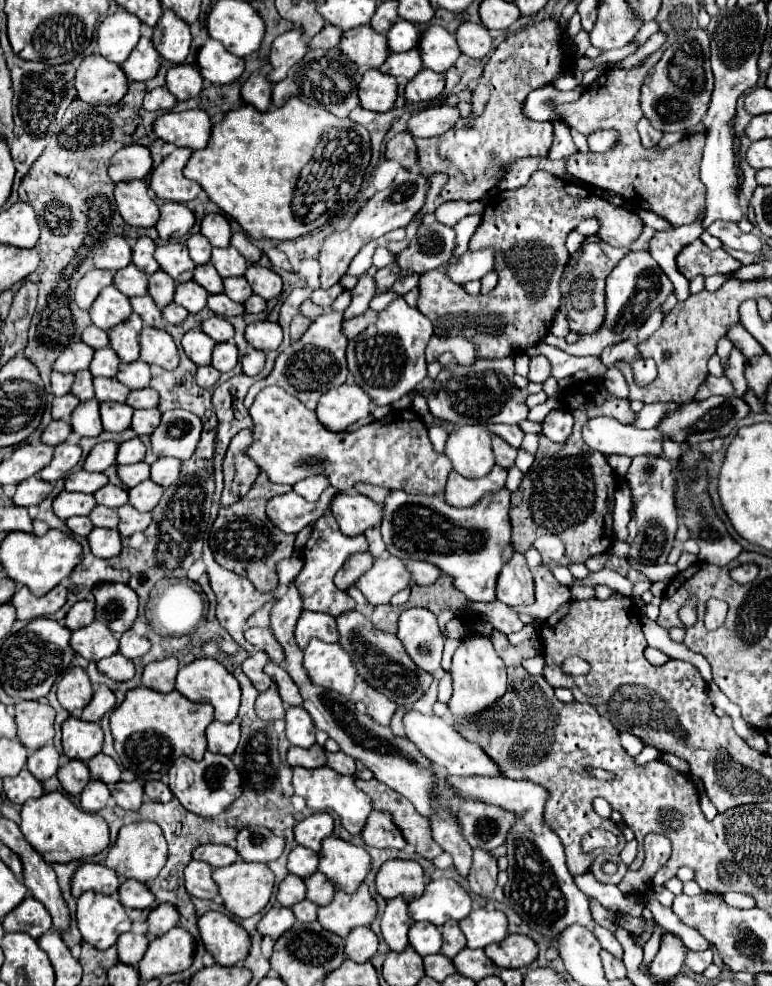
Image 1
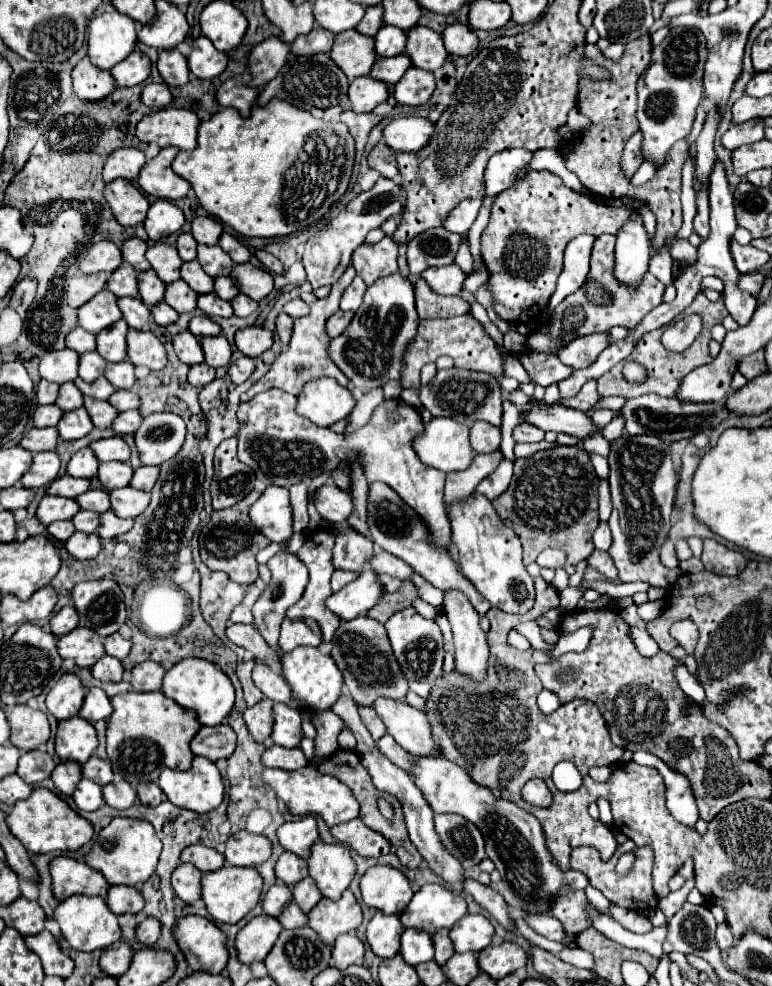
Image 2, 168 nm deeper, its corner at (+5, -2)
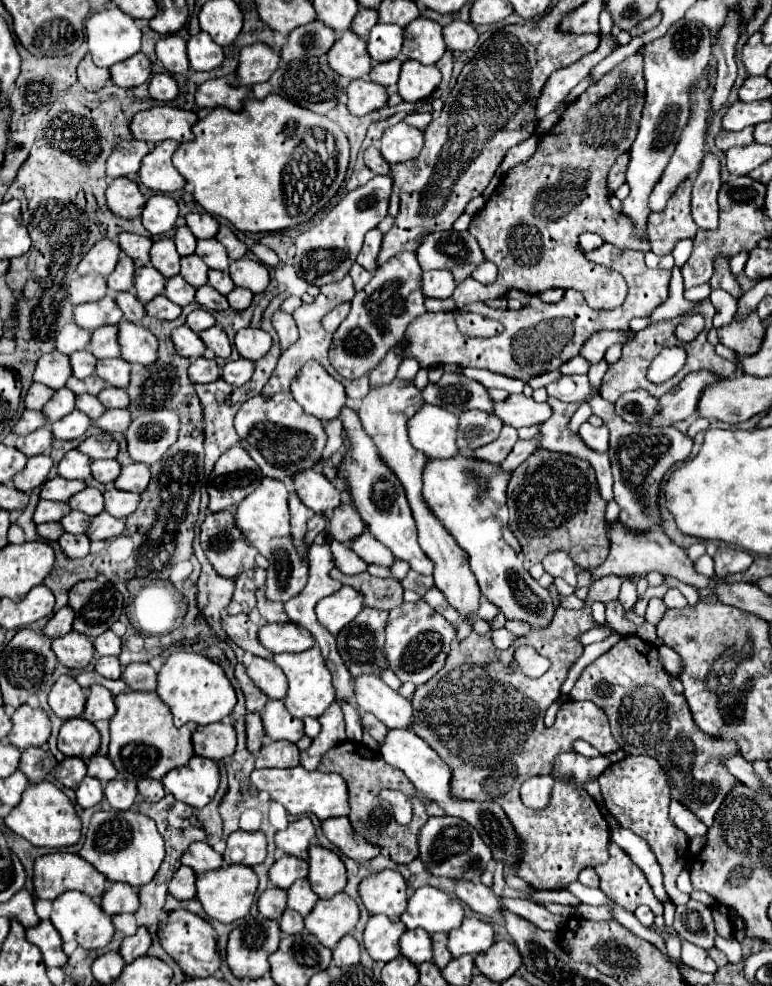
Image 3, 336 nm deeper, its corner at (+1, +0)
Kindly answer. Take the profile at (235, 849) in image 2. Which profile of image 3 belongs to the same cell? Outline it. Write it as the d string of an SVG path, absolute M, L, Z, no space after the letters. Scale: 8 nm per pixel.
M234 831L226 841L224 851L224 863L240 863L254 867L266 859L266 835L262 831L246 833L246 831Z

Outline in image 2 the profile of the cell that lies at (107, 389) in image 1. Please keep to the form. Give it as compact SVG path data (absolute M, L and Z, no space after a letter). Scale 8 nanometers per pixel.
M80 377L78 379L74 379L74 385L82 391L82 395L90 395L90 397L94 397L94 399L108 399L116 389L112 387L112 383L108 383L108 379L104 379L104 377L98 377L96 381L92 381L92 383L86 383L86 381L82 381Z

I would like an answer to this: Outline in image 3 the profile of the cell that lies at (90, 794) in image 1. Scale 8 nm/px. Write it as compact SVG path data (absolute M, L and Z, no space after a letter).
M84 777L76 789L76 797L78 797L80 807L84 807L84 809L94 807L96 803L100 803L104 799L104 787L100 781L96 781L92 777Z

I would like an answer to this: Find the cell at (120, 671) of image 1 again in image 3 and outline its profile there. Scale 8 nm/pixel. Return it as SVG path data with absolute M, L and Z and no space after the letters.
M100 657L96 661L96 671L108 679L120 679L122 675L122 665L118 657Z

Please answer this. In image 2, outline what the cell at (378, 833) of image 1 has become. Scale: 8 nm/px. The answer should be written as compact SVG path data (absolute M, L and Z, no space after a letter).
M360 817L352 819L350 823L340 823L336 827L330 827L330 833L338 843L352 847L362 857L380 857L390 853L388 841L380 833L368 829L360 821Z

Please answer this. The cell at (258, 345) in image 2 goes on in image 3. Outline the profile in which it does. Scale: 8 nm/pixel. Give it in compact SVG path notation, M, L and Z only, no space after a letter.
M246 327L246 329L240 329L234 337L234 345L238 349L238 353L244 357L244 359L250 359L250 361L258 361L262 359L270 347L272 347L272 337L262 331L262 329L254 329L254 327Z

